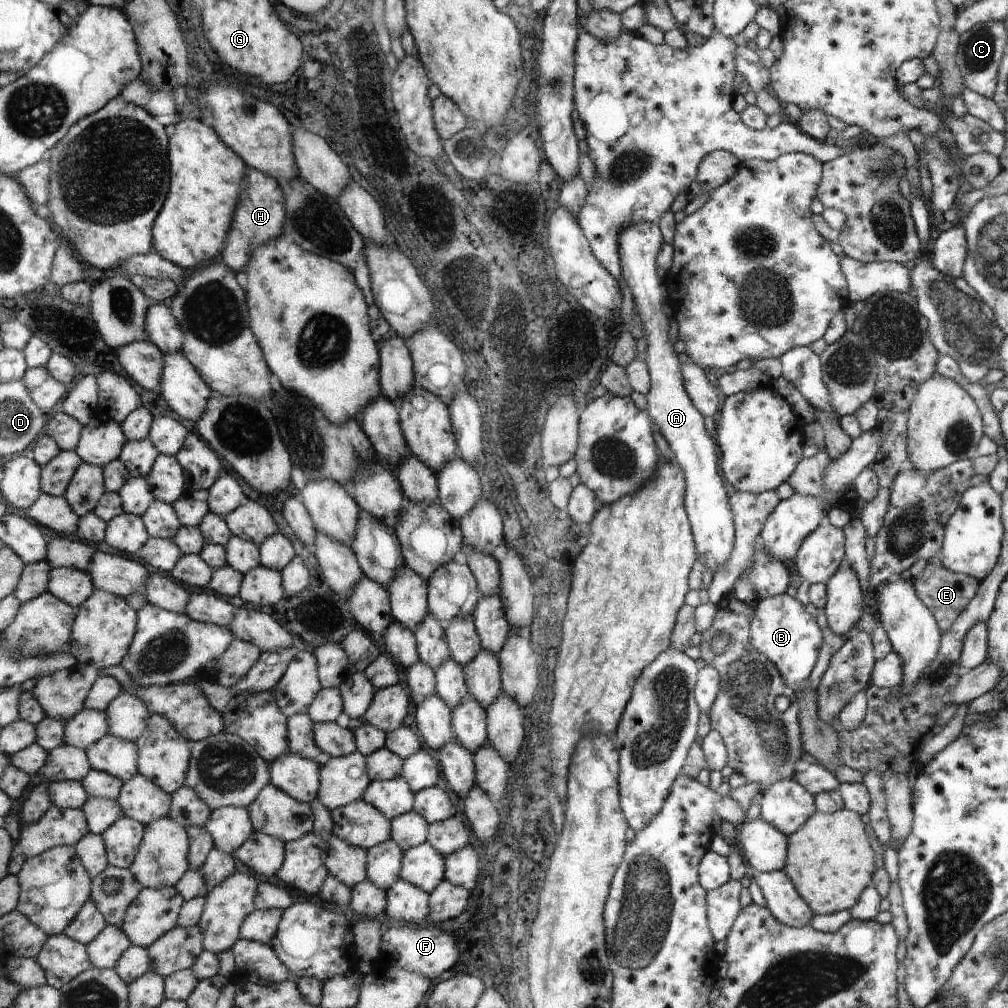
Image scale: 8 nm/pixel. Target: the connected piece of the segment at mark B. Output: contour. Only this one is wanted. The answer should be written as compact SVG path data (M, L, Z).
M788 594L760 599L754 607L750 637L754 650L772 660L790 688L798 690L802 682L810 676L822 646L822 630L816 624L817 618L810 615L799 600Z

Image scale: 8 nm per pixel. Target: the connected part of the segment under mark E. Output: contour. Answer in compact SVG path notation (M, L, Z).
M936 552L923 571L922 576L913 578L912 584L916 588L916 594L918 598L922 599L922 602L928 607L928 610L932 612L934 618L937 619L938 628L941 630L941 636L944 636L952 626L954 622L958 620L961 613L965 612L968 608L969 602L977 596L977 590L980 588L980 580L970 575L962 573L956 573L952 570L948 570L946 566L942 566L942 560L940 560L940 552Z

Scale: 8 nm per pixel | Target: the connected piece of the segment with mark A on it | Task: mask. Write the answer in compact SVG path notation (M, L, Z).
M634 222L626 226L618 238L621 255L621 275L632 290L633 304L636 304L640 322L646 338L646 362L650 377L650 392L647 394L647 413L654 422L655 430L666 438L670 445L672 459L682 468L685 475L685 509L693 523L694 538L697 541L700 567L710 570L726 564L734 548L734 524L731 506L728 506L722 476L718 474L718 456L714 442L710 440L702 413L686 394L685 381L680 374L680 359L670 342L670 322L664 314L664 292L662 280L656 274L656 256L665 242L661 227L650 222Z

